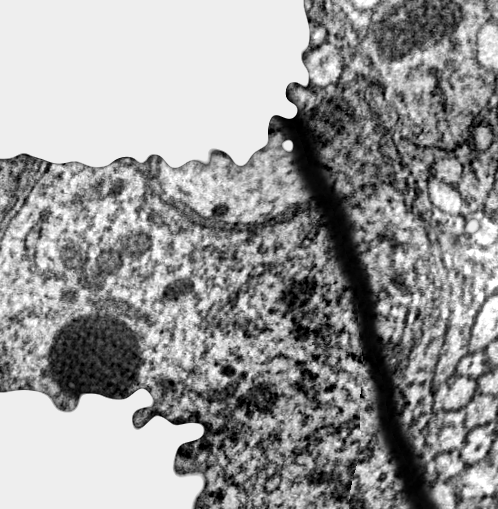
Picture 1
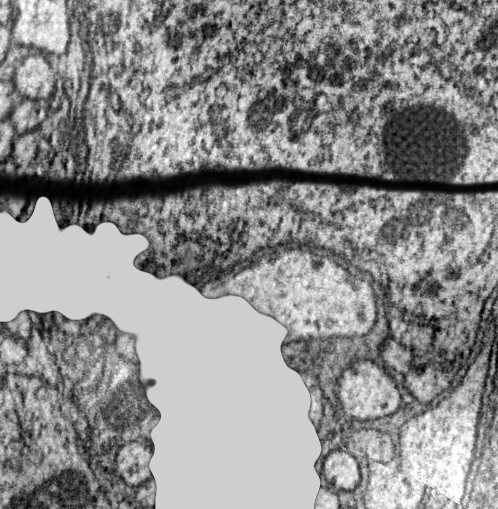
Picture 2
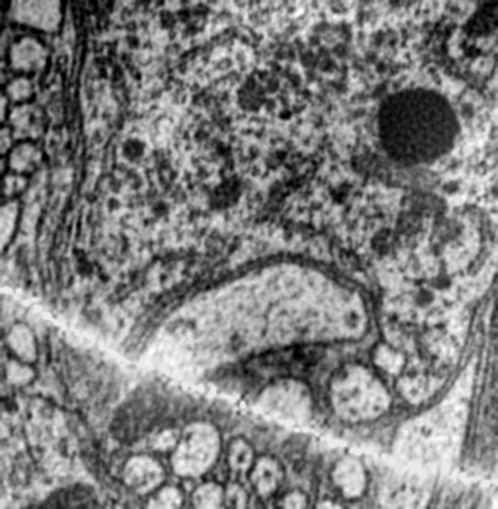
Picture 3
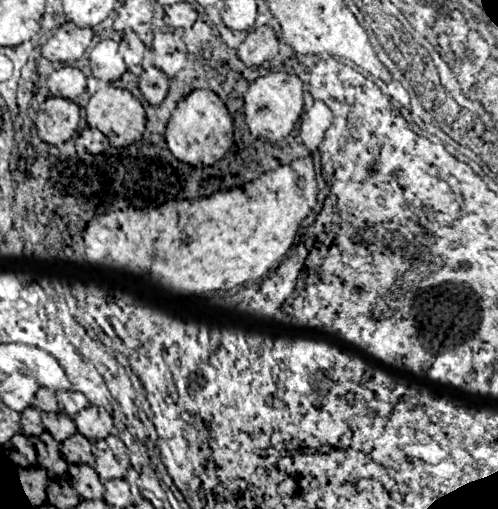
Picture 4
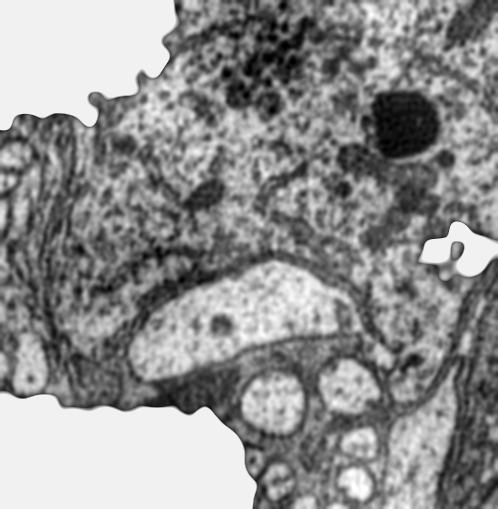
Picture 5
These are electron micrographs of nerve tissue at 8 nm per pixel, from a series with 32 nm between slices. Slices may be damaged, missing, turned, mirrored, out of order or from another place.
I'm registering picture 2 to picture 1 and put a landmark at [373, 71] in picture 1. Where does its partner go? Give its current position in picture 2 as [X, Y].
[87, 457]

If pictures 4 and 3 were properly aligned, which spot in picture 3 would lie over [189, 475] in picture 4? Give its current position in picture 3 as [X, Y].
[96, 79]

